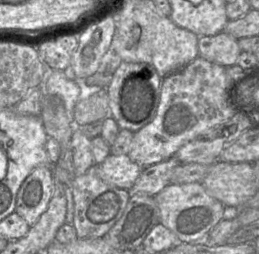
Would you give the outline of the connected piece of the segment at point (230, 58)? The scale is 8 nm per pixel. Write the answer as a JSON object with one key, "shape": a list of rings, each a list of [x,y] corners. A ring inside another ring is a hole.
{"shape":[[[224,31],[213,36],[201,36],[198,38],[198,55],[224,67],[234,65],[241,52],[237,40]]]}

